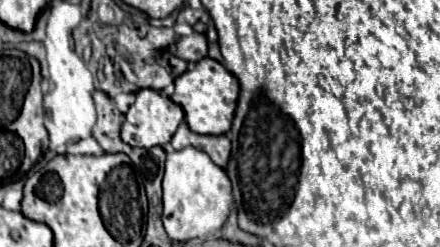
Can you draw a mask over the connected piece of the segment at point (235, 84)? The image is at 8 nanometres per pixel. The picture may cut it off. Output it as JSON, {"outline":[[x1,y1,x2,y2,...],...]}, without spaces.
{"outline":[[205,57,195,69,185,71,175,79,175,93,171,97,185,111,185,121,191,131,199,135,225,135,231,129,239,99,239,81,221,63]]}

